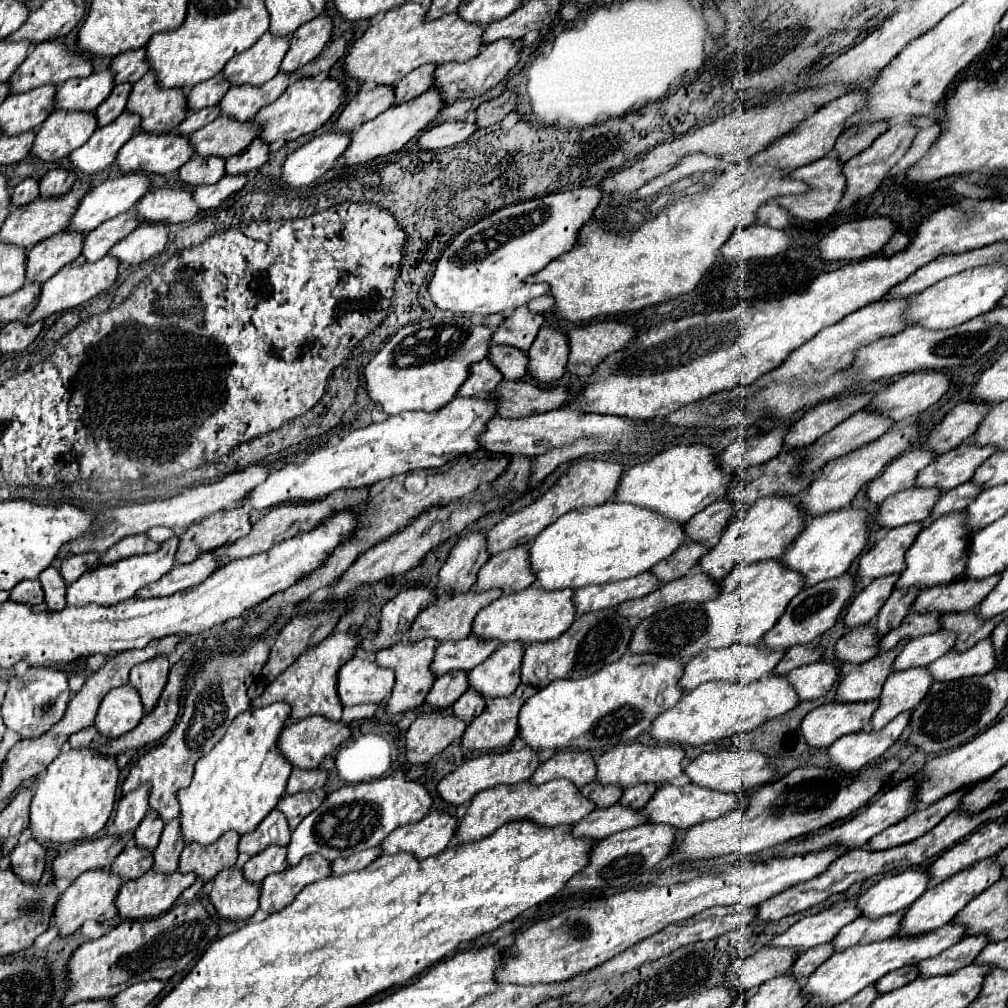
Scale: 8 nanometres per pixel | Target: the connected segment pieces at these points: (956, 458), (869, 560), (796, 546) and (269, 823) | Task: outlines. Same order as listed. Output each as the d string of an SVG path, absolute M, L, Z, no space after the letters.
M963 442L955 450L937 456L923 472L917 476L917 486L921 488L941 488L943 492L969 482L975 470L995 454L995 446L975 446L975 442Z
M911 522L887 530L887 536L879 540L867 554L861 556L859 576L861 578L881 578L889 574L899 574L905 568L905 552L911 548L919 536L923 524Z
M841 508L815 516L807 522L803 534L785 550L781 562L805 576L805 586L815 586L821 580L837 578L849 570L853 560L863 552L869 538L869 512L863 508Z
M273 810L263 818L263 824L259 824L255 828L255 832L249 832L249 834L241 836L239 852L255 856L257 852L265 850L271 844L287 846L289 838L291 838L291 830L289 830L285 814L279 812L279 810Z

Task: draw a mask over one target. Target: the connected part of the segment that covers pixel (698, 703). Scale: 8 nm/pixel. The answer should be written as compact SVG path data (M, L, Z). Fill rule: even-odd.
M769 674L749 684L711 680L707 684L697 686L695 690L685 692L679 704L675 704L673 708L657 716L651 726L651 736L653 740L665 742L665 744L701 746L707 742L717 742L721 738L753 730L761 726L765 720L777 718L793 710L797 702L799 702L799 696L795 688L789 684L787 676Z

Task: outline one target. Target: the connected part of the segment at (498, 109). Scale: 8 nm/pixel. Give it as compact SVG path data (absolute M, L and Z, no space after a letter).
M505 90L501 96L497 96L489 102L483 102L477 108L477 126L479 128L493 126L493 124L501 122L515 108L517 108L517 92L515 90Z

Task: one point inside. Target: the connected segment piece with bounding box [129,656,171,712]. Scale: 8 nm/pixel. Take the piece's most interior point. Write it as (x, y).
(149, 678)

